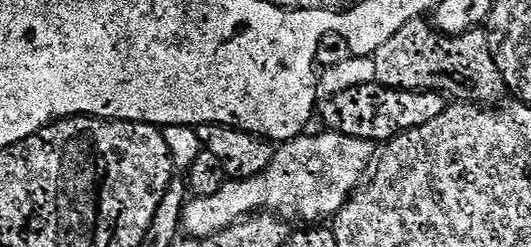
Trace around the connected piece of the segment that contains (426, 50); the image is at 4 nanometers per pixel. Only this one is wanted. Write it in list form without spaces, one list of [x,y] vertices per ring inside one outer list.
[[[412,19],[398,25],[378,44],[371,60],[377,71],[389,61],[387,84],[391,89],[436,91],[461,103],[489,103],[503,89],[501,76],[489,54],[489,42],[482,34],[480,37],[477,31],[470,31],[442,35],[425,19]]]

